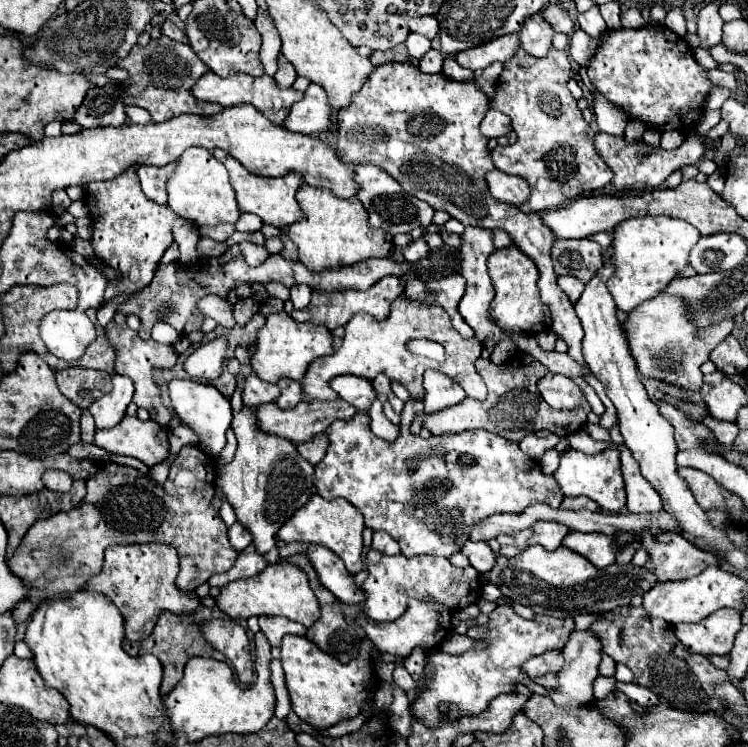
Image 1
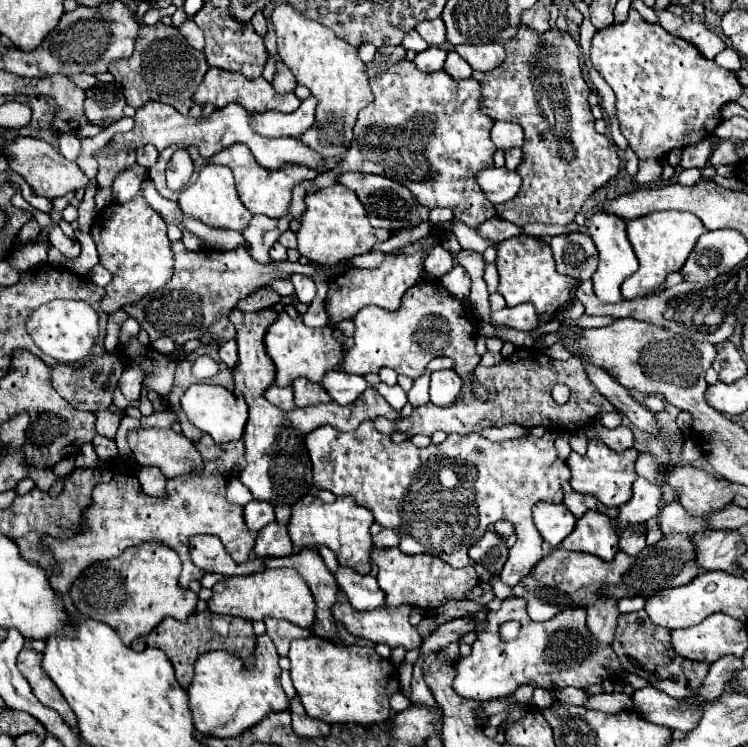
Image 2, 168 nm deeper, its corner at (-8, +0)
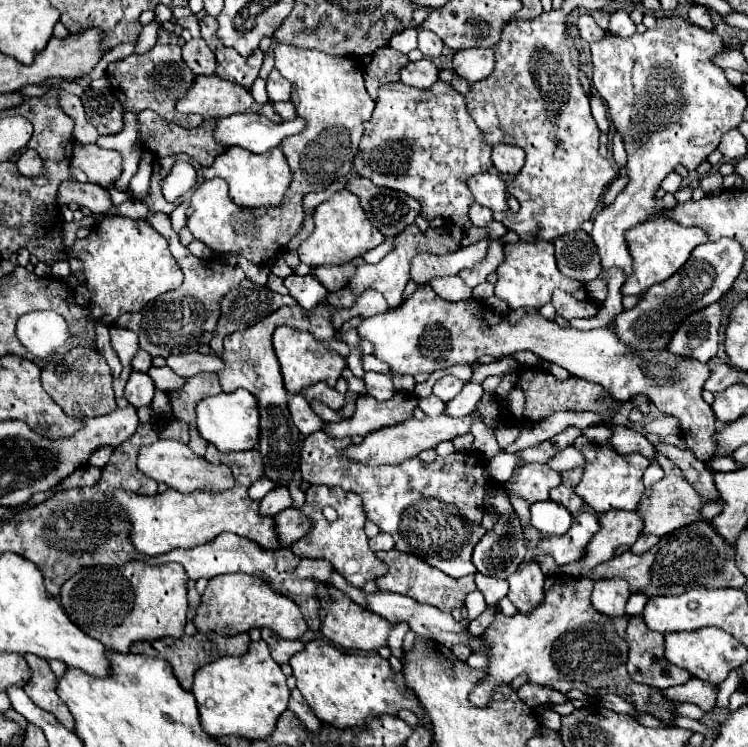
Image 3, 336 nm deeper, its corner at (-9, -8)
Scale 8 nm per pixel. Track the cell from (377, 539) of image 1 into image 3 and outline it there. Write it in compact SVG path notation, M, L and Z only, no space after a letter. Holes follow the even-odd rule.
M378 533L374 539L370 539L370 549L374 553L390 551L390 549L394 549L394 539L388 533Z

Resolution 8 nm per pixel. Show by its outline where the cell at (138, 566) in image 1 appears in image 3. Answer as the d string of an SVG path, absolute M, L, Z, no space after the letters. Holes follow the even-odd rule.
M144 561L124 565L84 567L62 585L60 601L74 625L104 643L108 649L126 653L134 641L182 637L186 625L188 575L180 563L152 567Z

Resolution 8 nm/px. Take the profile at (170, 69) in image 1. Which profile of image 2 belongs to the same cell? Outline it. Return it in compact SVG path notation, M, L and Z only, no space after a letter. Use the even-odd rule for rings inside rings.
M157 23L155 27L143 25L143 33L139 33L139 41L135 43L135 53L129 59L119 59L109 63L109 71L115 77L115 85L125 95L127 103L135 109L143 107L149 101L161 101L173 105L179 113L191 117L207 117L217 107L215 105L197 105L191 97L195 87L203 81L209 63L205 55L185 43L185 39L175 31L177 27L169 27L165 23Z

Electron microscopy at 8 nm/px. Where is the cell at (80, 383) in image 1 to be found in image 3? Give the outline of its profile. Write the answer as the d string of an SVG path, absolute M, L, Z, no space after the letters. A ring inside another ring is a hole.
M74 347L64 355L54 353L46 363L46 367L42 369L40 379L44 391L62 407L66 415L96 417L116 409L110 367L94 347Z

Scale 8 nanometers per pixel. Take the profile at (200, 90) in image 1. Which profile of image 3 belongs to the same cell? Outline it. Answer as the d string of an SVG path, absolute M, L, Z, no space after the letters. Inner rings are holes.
M194 77L192 89L188 89L186 95L176 101L176 109L180 113L198 113L204 119L220 119L220 117L228 117L234 113L260 113L274 123L282 121L280 115L276 115L276 111L272 109L272 103L258 105L246 89L240 89L240 85L232 85L230 81L224 81L220 77Z

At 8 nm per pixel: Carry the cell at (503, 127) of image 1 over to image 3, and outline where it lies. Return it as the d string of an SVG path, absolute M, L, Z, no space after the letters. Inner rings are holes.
M496 145L492 149L494 167L500 173L518 173L524 167L524 151L514 145Z

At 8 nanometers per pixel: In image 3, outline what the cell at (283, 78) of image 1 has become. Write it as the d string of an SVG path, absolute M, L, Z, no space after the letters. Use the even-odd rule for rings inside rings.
M276 69L270 71L270 77L266 81L268 87L268 97L270 101L290 101L290 85L284 77L280 77L280 73Z

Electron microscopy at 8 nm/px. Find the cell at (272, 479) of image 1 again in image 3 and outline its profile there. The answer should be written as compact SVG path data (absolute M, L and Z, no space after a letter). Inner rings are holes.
M300 305L292 307L280 307L278 311L270 313L256 325L252 325L246 331L232 333L224 339L224 353L220 359L224 361L224 367L218 371L218 379L222 385L222 391L236 391L246 389L254 393L254 397L260 403L260 443L258 451L264 457L264 475L266 477L292 477L298 461L300 461L300 449L302 441L298 439L298 429L292 423L290 411L288 411L288 391L284 389L280 363L276 359L274 347L272 347L272 333L276 327L296 327L300 331L312 333L316 339L332 339L334 327L332 327L332 315L324 307L316 307L310 315Z

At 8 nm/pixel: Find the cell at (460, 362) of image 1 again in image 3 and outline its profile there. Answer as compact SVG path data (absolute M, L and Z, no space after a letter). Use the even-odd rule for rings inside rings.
M422 285L400 307L396 307L388 313L364 319L358 327L358 333L362 339L366 339L374 345L374 355L380 361L386 361L390 365L392 373L404 373L404 375L432 373L436 369L464 365L464 363L472 365L472 363L476 363L476 359L480 355L512 355L516 351L532 351L540 359L568 369L570 375L574 375L574 377L582 377L582 379L600 383L618 401L628 401L630 397L634 397L638 393L648 393L648 397L658 407L658 411L672 415L680 421L684 441L686 441L688 449L696 455L696 459L708 461L710 457L714 457L716 445L712 441L712 433L716 431L716 427L714 427L716 417L714 417L710 405L702 399L702 387L704 387L704 381L708 379L706 363L688 361L688 359L672 355L670 351L632 355L630 349L624 343L620 343L620 339L608 327L590 329L590 331L578 331L574 327L560 327L558 323L544 319L538 311L526 311L524 317L512 325L512 323L508 323L506 315L494 313L480 299L464 299L464 301L450 303L450 301L440 299L432 291L430 285Z

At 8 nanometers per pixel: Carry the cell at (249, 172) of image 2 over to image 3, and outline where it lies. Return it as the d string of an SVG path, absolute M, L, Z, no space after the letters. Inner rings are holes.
M228 147L224 153L220 153L210 167L204 167L204 177L222 177L228 187L230 187L230 199L236 205L244 207L276 207L280 205L290 181L292 181L292 171L286 163L286 157L280 147L270 149L268 153L256 155L250 151L244 151L240 147Z

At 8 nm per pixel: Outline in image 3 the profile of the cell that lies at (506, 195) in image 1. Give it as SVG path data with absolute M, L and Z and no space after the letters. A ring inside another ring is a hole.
M480 173L480 175L468 177L466 185L472 191L474 201L480 203L482 207L488 207L492 211L508 211L506 183L498 175Z

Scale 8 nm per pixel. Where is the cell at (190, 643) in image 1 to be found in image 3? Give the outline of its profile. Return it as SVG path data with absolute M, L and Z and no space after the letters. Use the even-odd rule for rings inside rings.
M196 633L192 637L184 635L180 639L172 639L172 637L164 637L164 639L156 639L156 641L144 641L144 643L136 643L130 651L132 653L138 653L138 655L148 655L148 657L160 657L164 661L168 661L174 669L174 675L176 679L180 681L180 685L190 691L192 687L192 677L194 673L214 661L214 659L220 659L220 657L226 657L226 655L244 655L248 651L248 645L250 645L250 637L248 633L242 633L242 635L236 635L236 637L224 637L224 635L216 635L216 633Z

